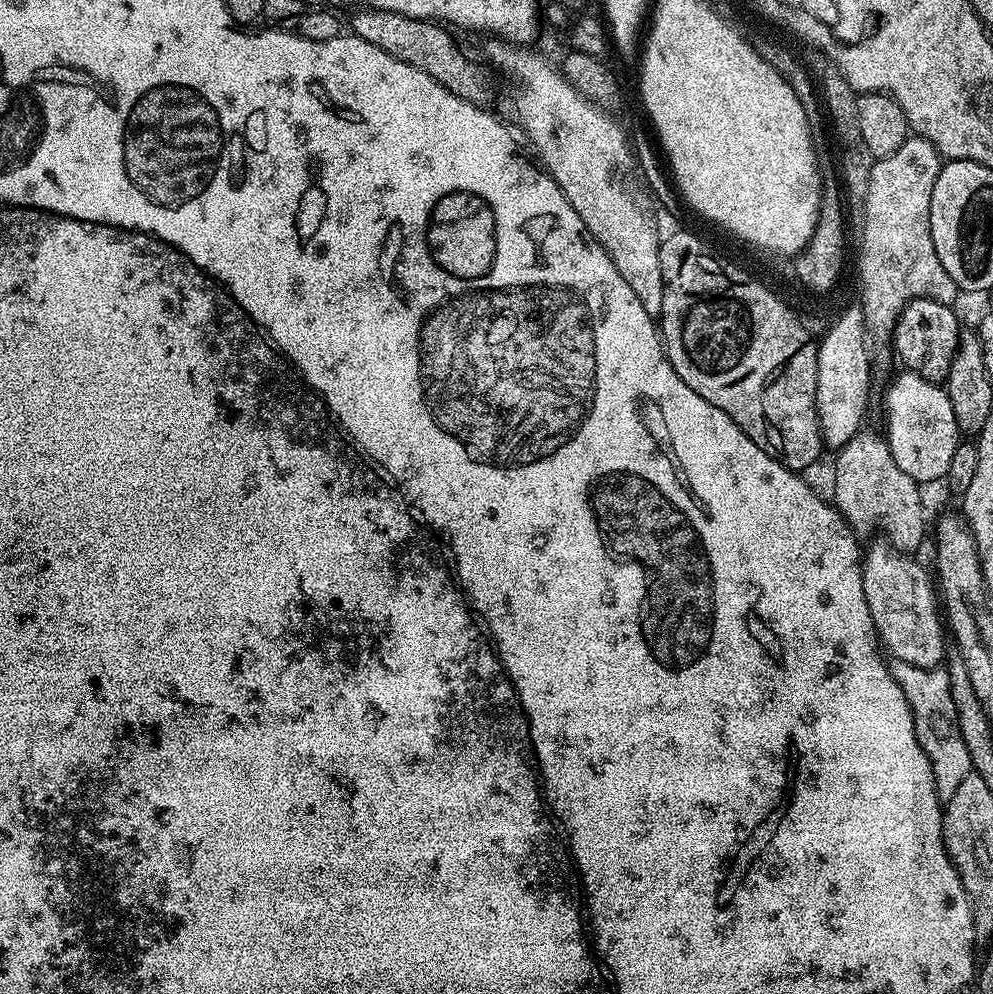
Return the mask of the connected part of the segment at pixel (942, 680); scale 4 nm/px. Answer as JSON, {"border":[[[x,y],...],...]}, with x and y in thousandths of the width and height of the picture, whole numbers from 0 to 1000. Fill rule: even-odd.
{"border":[[[895,663],[893,670],[898,681],[902,683],[903,690],[910,696],[912,706],[918,715],[922,741],[933,763],[937,763],[937,771],[941,775],[941,791],[945,803],[953,807],[961,803],[965,790],[980,777],[977,755],[973,755],[973,746],[969,744],[969,738],[965,734],[955,677],[950,671],[925,672],[916,670],[916,666],[900,663]]]}

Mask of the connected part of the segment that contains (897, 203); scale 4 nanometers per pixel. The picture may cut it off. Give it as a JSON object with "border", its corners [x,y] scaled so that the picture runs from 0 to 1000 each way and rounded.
{"border":[[[918,135],[900,155],[885,158],[876,171],[868,222],[870,234],[866,237],[864,308],[870,314],[871,331],[886,342],[895,341],[906,313],[916,302],[932,298],[950,306],[964,305],[963,285],[953,276],[937,235],[937,199],[948,168],[949,158],[942,147]]]}

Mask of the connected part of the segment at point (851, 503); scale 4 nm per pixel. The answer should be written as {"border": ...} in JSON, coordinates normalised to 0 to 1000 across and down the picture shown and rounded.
{"border":[[[867,433],[860,437],[860,441],[856,441],[856,445],[852,445],[852,449],[844,452],[841,459],[842,476],[838,479],[839,501],[837,502],[841,510],[845,511],[846,516],[850,518],[850,524],[857,529],[858,534],[869,537],[887,531],[891,535],[887,536],[894,546],[911,557],[921,556],[921,551],[931,543],[931,507],[926,504],[928,491],[920,481],[916,481],[916,477],[912,477],[912,473],[904,470],[904,465],[900,465],[894,452],[893,442],[890,442],[887,436],[885,439],[882,435]]]}

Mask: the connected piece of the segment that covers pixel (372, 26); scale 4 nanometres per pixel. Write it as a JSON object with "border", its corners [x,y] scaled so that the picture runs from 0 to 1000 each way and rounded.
{"border":[[[363,8],[354,16],[353,31],[361,38],[381,46],[381,50],[389,50],[389,54],[433,74],[433,78],[449,87],[449,91],[461,95],[461,99],[486,102],[487,80],[482,70],[467,57],[466,50],[459,45],[450,27],[434,20],[422,20],[380,8]]]}

